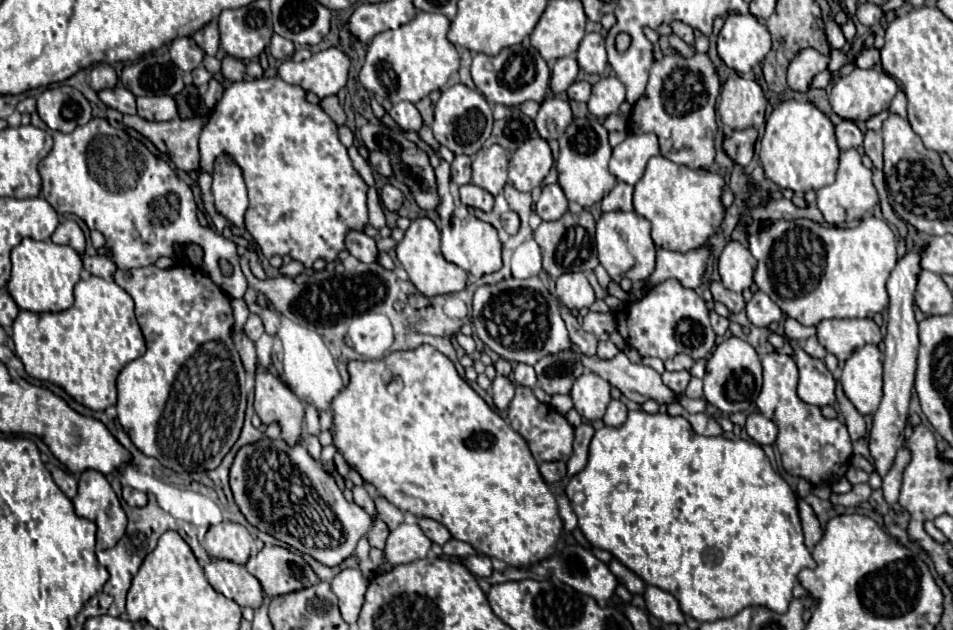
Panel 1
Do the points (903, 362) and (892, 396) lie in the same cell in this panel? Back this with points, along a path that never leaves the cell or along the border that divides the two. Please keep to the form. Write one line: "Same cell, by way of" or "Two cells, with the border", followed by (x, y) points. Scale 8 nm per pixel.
Same cell, by way of (897, 380)

